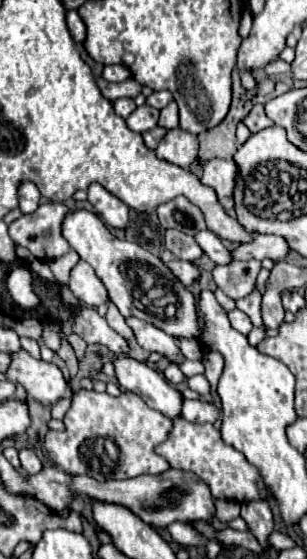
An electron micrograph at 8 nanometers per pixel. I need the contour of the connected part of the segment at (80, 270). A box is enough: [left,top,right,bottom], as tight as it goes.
[68,261,110,307]

